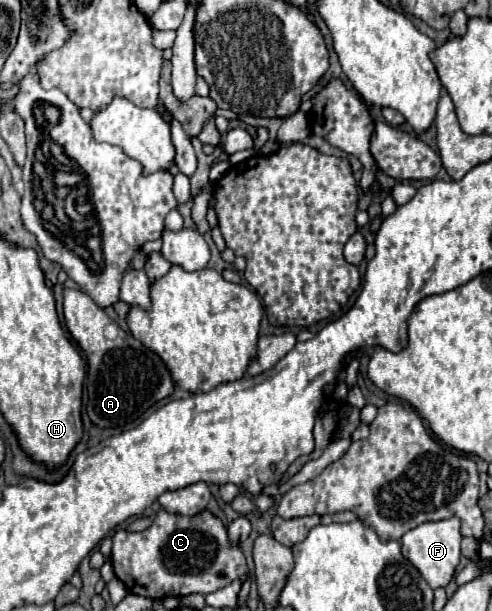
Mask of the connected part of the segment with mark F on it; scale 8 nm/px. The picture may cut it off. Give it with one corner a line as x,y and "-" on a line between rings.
452,516
452,518
440,520
440,522
420,524
418,528
406,532
400,543
402,555
412,562
412,566
416,566
416,570
420,570
420,574
428,582
428,586
432,586
436,590
436,588
448,586
448,582
454,578
454,570
460,562
460,540
462,540
460,520
456,516

